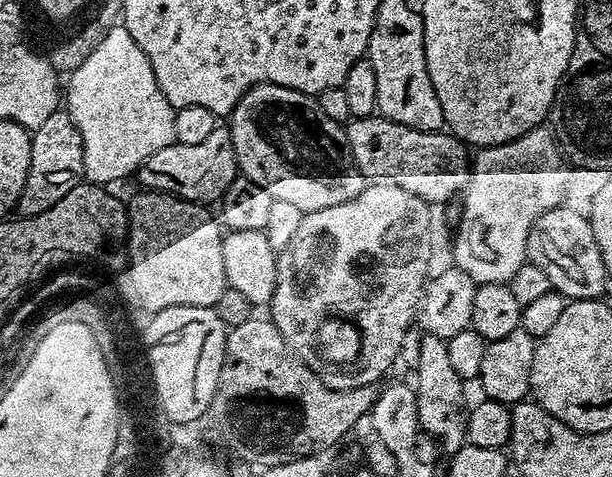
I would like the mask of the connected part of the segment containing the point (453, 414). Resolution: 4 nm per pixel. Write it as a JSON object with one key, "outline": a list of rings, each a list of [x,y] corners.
{"outline":[[[423,333],[421,336],[421,356],[417,358],[417,367],[413,371],[413,388],[415,390],[415,399],[417,401],[417,415],[419,416],[419,428],[422,432],[427,433],[439,446],[444,454],[450,455],[457,450],[467,440],[467,414],[468,410],[463,409],[463,389],[465,382],[453,371],[449,360],[449,351],[447,343],[441,340],[437,335]]]}

